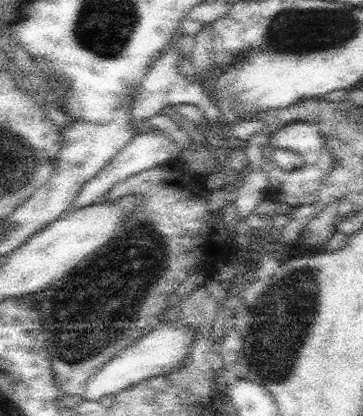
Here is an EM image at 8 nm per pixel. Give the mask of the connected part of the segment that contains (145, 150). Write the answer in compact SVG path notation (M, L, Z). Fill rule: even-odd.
M151 131L151 133L137 134L136 137L125 146L125 148L119 151L119 154L110 160L110 163L106 165L95 177L92 177L77 194L76 201L73 206L65 213L75 213L91 203L99 202L104 198L104 195L116 184L127 177L131 177L133 174L141 173L146 169L164 165L166 162L176 157L180 157L182 153L181 147L169 137L165 135L163 131Z

